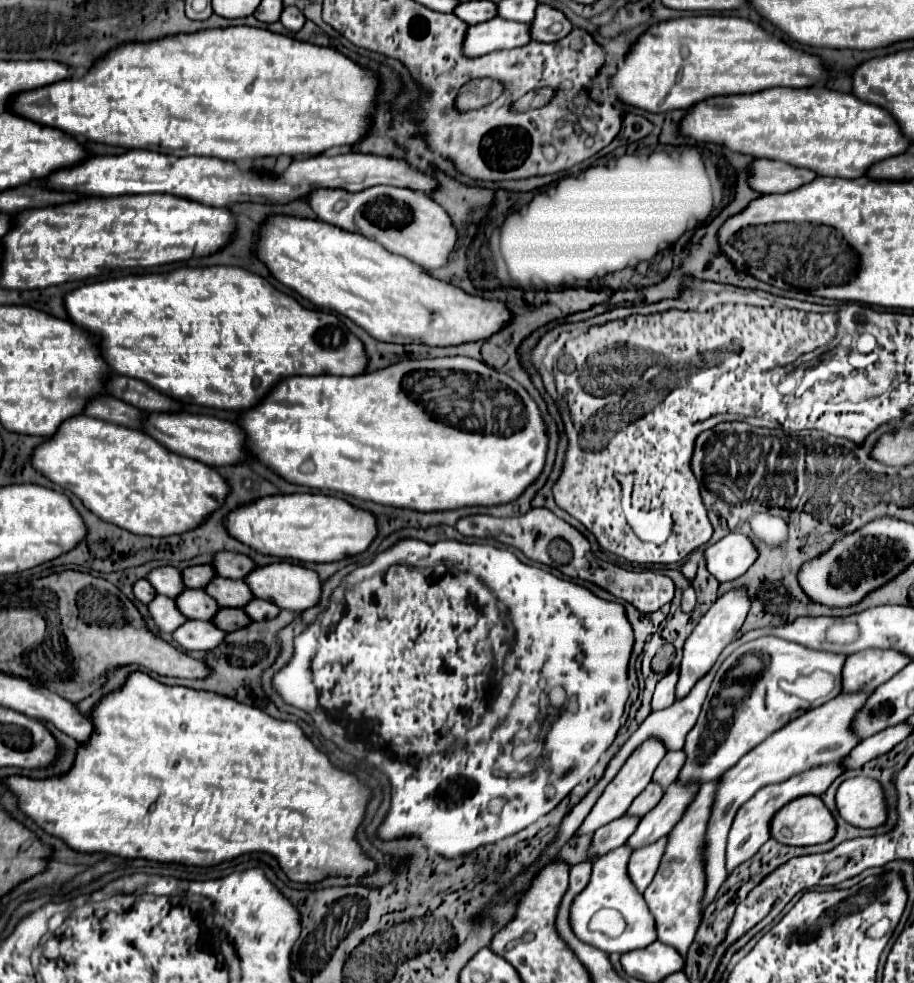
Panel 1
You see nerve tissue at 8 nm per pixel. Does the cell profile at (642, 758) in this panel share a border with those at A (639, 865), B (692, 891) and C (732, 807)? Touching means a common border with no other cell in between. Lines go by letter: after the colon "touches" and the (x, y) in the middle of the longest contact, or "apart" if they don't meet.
A: apart
B: apart
C: apart

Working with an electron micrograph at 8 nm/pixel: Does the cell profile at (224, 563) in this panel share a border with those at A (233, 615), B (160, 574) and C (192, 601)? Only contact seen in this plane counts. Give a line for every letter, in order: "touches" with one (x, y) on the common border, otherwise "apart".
A: apart
B: apart
C: apart

